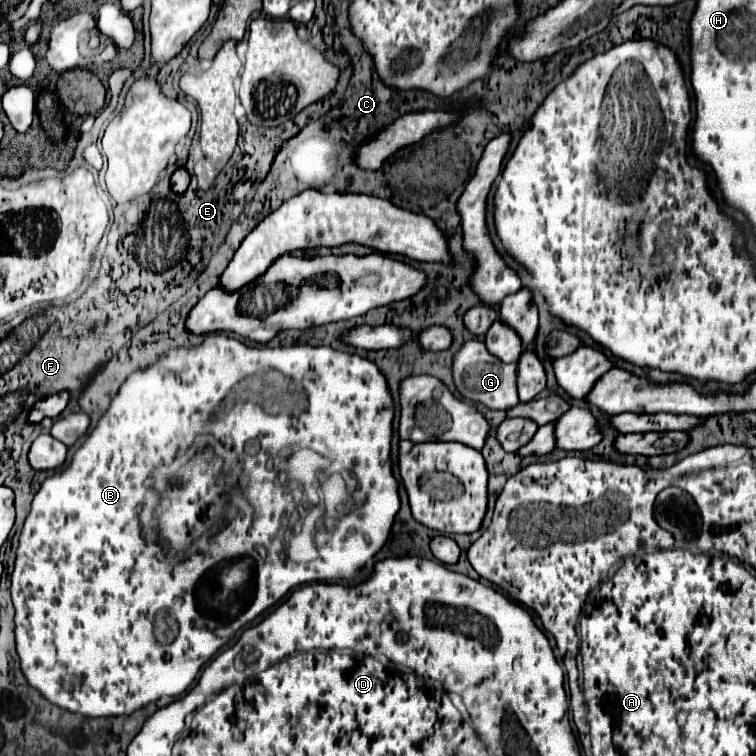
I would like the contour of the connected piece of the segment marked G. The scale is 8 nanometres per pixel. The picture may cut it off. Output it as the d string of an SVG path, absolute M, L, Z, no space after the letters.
M471 339L467 341L461 351L455 355L453 361L453 379L457 385L457 393L463 399L471 399L475 403L483 403L489 409L511 409L519 403L517 397L517 363L503 365L503 361L497 361L487 349L483 341Z

